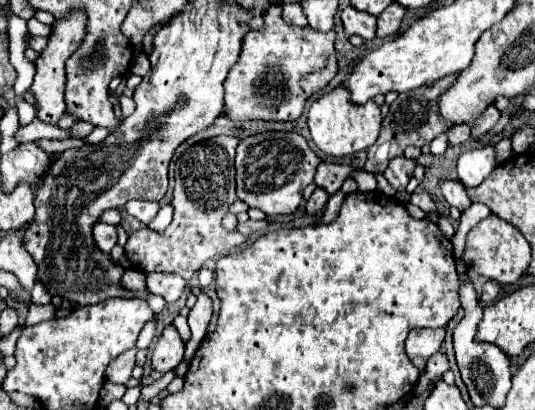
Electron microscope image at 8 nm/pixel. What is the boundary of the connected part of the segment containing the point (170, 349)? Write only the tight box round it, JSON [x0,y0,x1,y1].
[152,324,184,372]

